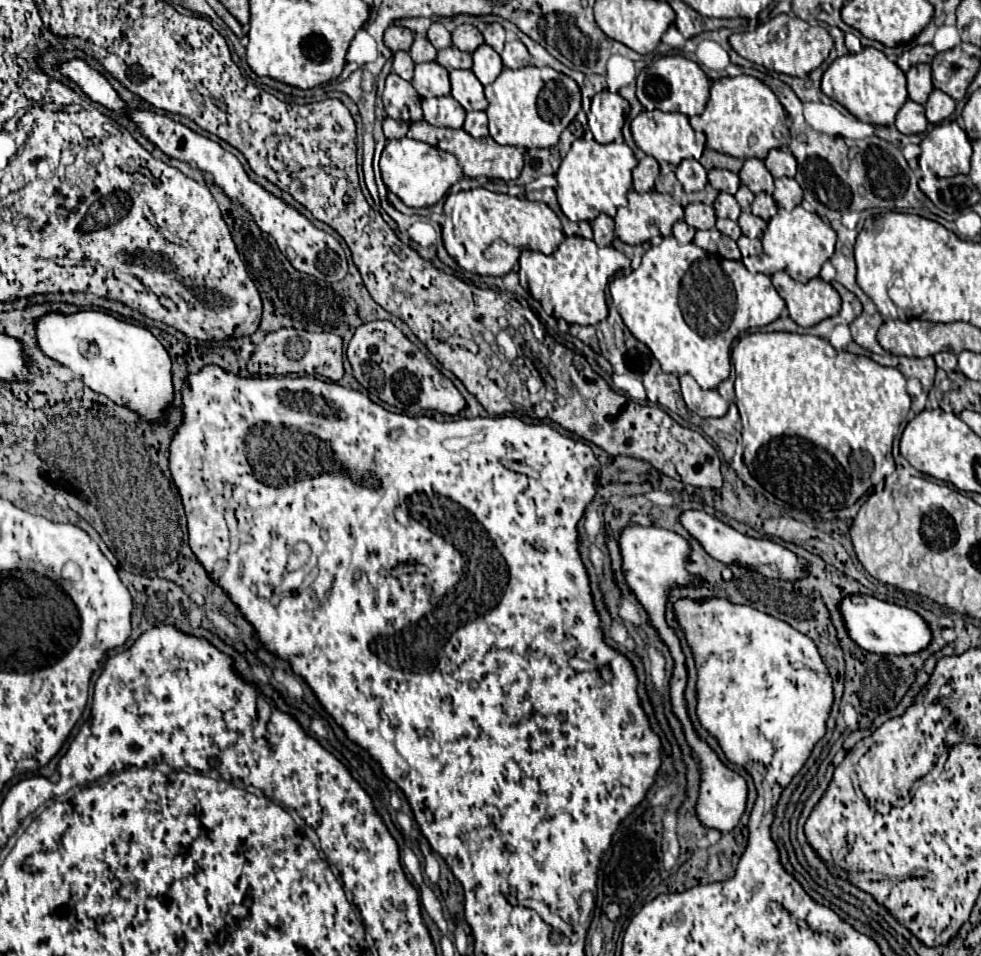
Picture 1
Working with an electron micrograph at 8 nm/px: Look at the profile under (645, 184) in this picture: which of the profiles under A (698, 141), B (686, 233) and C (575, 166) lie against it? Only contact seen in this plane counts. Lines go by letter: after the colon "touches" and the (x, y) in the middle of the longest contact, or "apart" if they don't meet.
A: touches (653, 157)
B: apart
C: touches (632, 174)

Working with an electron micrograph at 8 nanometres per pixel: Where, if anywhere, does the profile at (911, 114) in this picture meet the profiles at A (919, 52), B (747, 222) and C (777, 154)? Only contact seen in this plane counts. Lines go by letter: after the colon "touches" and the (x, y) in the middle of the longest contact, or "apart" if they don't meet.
A: apart
B: apart
C: apart

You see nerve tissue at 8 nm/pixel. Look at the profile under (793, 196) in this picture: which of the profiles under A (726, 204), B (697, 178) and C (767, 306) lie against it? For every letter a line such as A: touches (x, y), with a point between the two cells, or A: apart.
A: apart
B: apart
C: apart

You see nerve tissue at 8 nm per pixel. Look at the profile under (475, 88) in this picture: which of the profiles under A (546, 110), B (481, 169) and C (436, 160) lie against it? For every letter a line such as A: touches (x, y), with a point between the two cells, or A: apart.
A: touches (486, 98)
B: apart
C: apart

